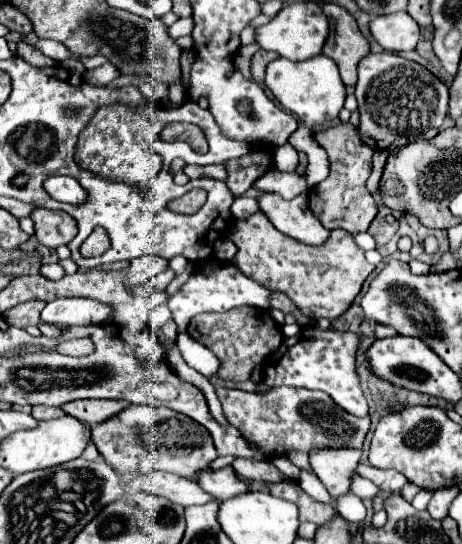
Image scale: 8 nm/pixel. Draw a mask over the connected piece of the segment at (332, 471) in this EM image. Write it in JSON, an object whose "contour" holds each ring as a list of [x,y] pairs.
{"contour":[[[323,449],[313,451],[309,461],[329,495],[337,499],[351,491],[351,479],[355,477],[359,457],[361,451],[357,449]]]}

